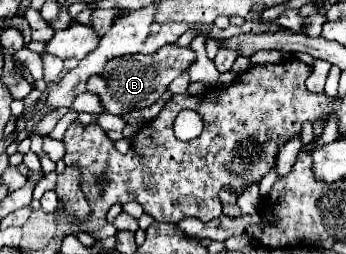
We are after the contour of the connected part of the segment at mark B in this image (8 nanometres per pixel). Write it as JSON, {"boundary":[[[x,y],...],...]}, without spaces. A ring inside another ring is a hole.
{"boundary":[[[174,44],[156,50],[154,54],[126,54],[106,62],[104,74],[96,74],[88,80],[86,90],[96,94],[104,106],[104,112],[122,116],[132,110],[152,106],[168,90],[170,82],[182,74],[190,62],[196,60],[196,54],[190,48],[178,48]]]}

